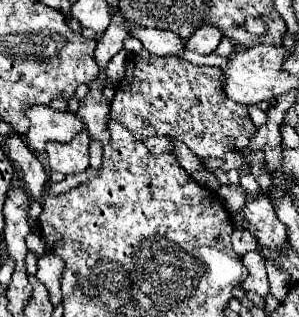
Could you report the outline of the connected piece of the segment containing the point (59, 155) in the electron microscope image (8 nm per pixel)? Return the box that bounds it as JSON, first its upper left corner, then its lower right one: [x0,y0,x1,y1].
[48,131,88,175]

